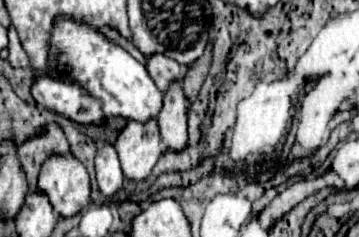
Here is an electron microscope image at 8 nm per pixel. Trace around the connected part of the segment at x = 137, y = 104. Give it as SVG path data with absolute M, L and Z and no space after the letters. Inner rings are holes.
M56 16L48 44L48 76L86 88L90 96L102 100L106 116L122 116L138 122L158 116L162 108L162 92L148 76L144 64L134 60L120 44L106 38L92 24L70 16Z

